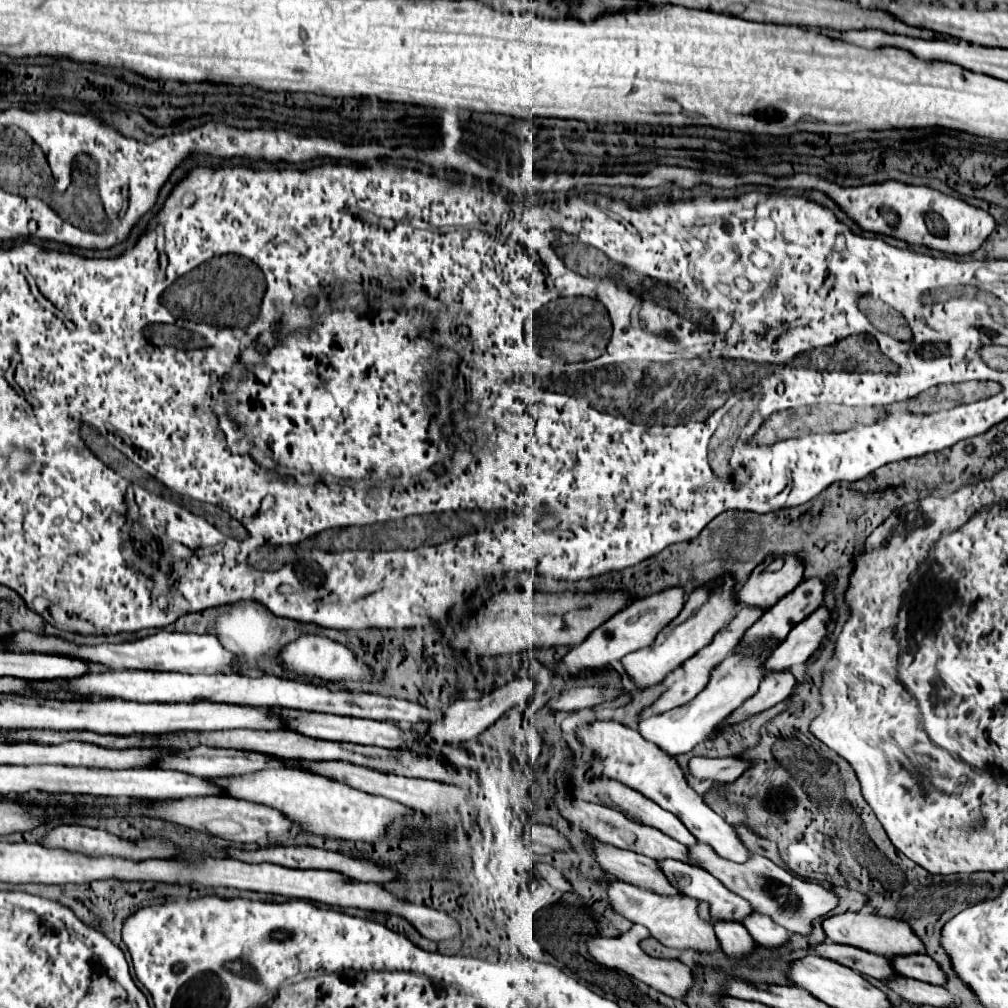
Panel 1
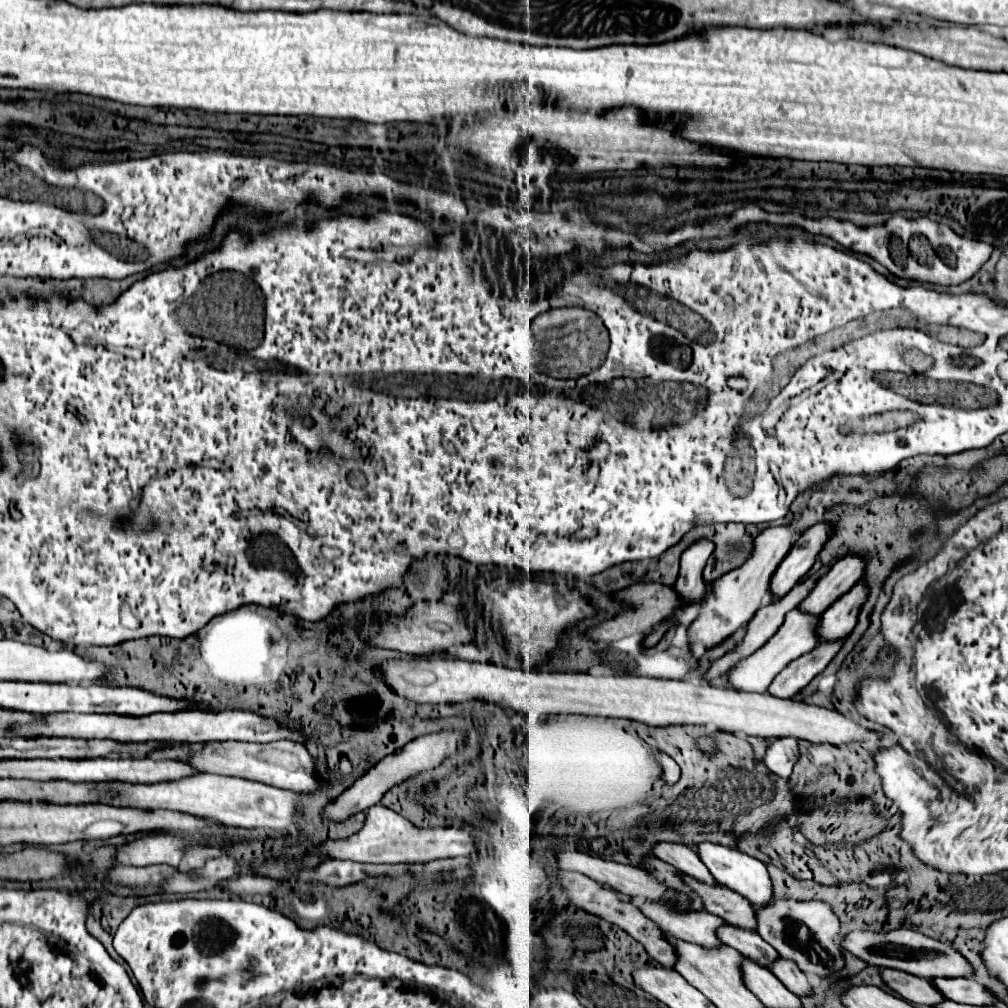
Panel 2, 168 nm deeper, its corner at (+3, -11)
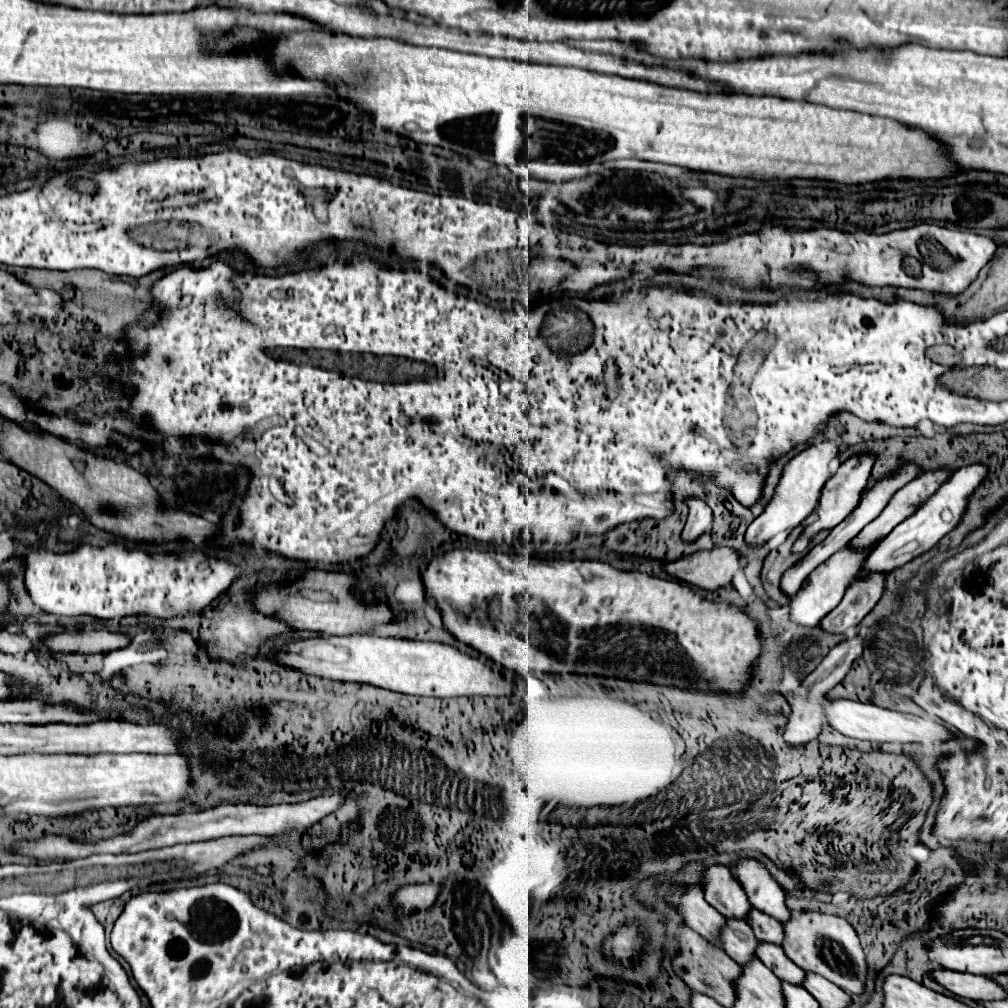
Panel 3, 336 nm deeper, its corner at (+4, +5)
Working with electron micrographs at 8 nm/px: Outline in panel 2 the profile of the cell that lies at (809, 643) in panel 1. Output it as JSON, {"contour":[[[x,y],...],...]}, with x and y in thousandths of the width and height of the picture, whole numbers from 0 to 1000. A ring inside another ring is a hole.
{"contour":[[[855,573],[837,591],[833,591],[813,611],[813,621],[812,621],[813,633],[827,635],[827,633],[835,633],[835,631],[843,629],[851,617],[851,609],[853,609],[855,599],[861,595],[861,589],[863,589],[861,577]]]}

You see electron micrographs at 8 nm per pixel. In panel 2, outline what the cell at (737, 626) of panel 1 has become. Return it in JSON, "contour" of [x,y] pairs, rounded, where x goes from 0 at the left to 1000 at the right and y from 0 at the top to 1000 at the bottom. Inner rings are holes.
{"contour":[[[825,556],[825,560],[821,560],[821,562],[817,562],[815,565],[812,565],[810,569],[806,569],[806,571],[802,571],[802,573],[798,573],[796,577],[792,577],[782,589],[778,589],[776,593],[770,593],[770,595],[766,595],[766,597],[760,597],[750,609],[748,609],[748,613],[746,613],[746,617],[744,617],[744,621],[742,621],[742,627],[740,627],[740,631],[738,631],[738,635],[732,639],[732,643],[728,645],[728,647],[724,647],[724,649],[720,649],[718,653],[714,653],[712,657],[708,657],[708,661],[702,665],[702,673],[710,673],[710,671],[714,671],[714,669],[718,669],[722,663],[726,663],[726,659],[730,659],[732,655],[736,655],[736,653],[740,653],[740,651],[744,651],[746,647],[750,647],[752,643],[756,643],[768,629],[770,629],[770,625],[776,621],[776,617],[778,617],[778,611],[786,605],[786,603],[790,603],[804,587],[806,587],[806,583],[808,583],[808,579],[825,563],[829,560],[829,556]]]}

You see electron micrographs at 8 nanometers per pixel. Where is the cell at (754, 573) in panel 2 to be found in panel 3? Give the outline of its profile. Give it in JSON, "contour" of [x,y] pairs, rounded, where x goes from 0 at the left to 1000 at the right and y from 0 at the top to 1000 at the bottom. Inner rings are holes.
{"contour":[[[820,437],[820,438],[813,438],[803,442],[801,446],[793,448],[781,462],[779,462],[779,470],[769,486],[767,496],[761,500],[761,504],[757,506],[755,512],[751,512],[739,530],[739,538],[743,542],[757,542],[761,540],[765,534],[769,534],[771,530],[781,530],[785,528],[789,522],[793,522],[801,512],[807,510],[807,506],[811,504],[813,498],[813,488],[816,484],[816,480],[822,474],[822,458],[832,450],[832,440],[830,437]]]}

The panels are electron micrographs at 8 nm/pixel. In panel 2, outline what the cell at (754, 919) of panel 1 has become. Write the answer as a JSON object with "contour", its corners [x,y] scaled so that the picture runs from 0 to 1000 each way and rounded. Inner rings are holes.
{"contour":[[[772,950],[766,964],[790,988],[806,988],[806,980],[802,976],[800,968],[790,960],[790,956],[786,956],[786,954],[778,952],[778,950]]]}

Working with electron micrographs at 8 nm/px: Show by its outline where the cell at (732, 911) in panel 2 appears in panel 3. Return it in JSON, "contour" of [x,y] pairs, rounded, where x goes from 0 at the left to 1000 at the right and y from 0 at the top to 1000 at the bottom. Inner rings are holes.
{"contour":[[[747,901],[741,907],[741,917],[745,917],[749,929],[755,935],[767,935],[767,937],[775,937],[777,931],[777,923],[775,917],[771,913],[767,913],[765,909],[761,909],[759,905],[753,905],[751,901]]]}

